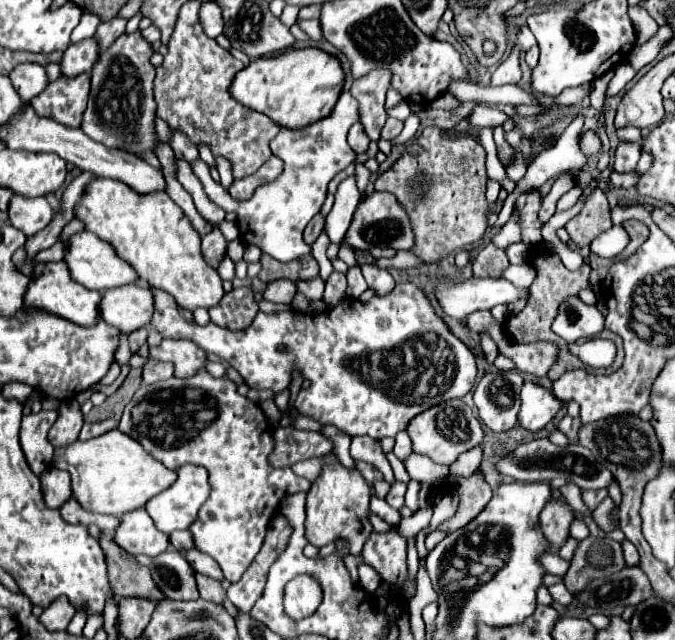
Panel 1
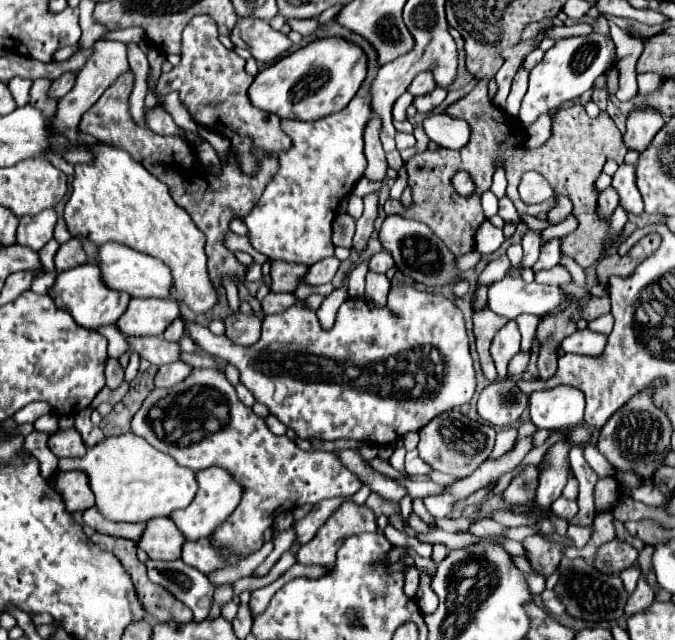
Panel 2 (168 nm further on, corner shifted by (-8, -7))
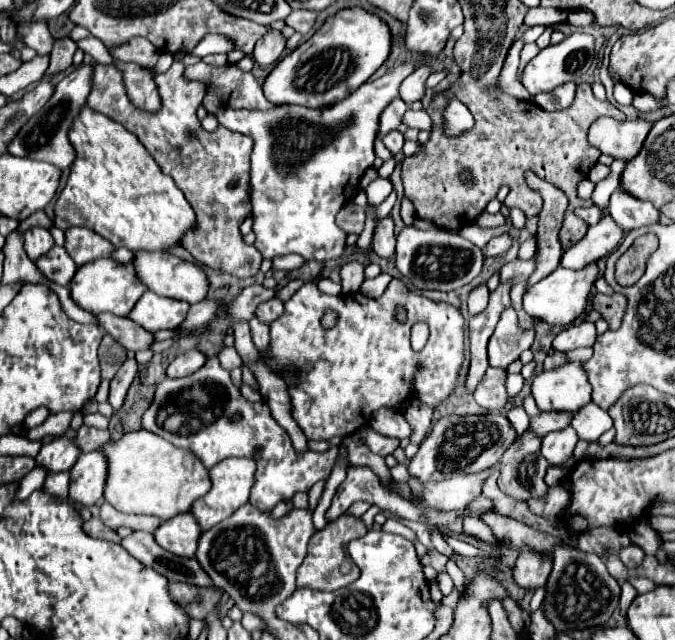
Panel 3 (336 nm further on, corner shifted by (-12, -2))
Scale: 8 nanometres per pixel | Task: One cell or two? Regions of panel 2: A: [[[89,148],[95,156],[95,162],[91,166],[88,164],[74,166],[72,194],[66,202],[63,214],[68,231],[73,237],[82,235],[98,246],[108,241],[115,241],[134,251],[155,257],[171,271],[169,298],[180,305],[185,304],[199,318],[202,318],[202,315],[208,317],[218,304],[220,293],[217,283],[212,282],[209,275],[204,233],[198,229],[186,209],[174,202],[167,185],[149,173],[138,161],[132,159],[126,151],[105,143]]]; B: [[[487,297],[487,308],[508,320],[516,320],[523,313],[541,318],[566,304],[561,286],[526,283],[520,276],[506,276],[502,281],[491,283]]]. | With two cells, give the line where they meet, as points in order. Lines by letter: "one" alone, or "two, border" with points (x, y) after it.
A: one
B: one

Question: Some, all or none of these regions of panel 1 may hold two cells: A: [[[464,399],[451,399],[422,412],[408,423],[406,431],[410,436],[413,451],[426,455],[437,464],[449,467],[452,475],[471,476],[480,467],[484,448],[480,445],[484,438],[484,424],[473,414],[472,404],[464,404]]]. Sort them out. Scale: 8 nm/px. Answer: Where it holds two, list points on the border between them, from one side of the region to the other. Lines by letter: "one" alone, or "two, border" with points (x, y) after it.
A: two, border (479, 445), (464, 451), (449, 467)

